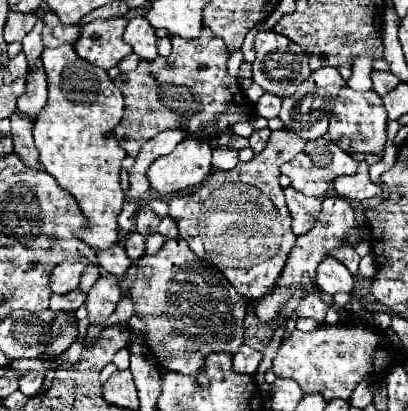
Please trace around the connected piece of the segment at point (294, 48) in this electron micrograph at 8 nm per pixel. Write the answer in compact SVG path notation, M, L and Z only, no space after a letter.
M264 29L258 31L254 39L254 49L256 49L256 61L252 63L252 69L254 69L252 81L272 95L278 95L278 97L290 95L312 73L300 45L296 45L294 41L290 41L288 37L276 31L264 31Z

